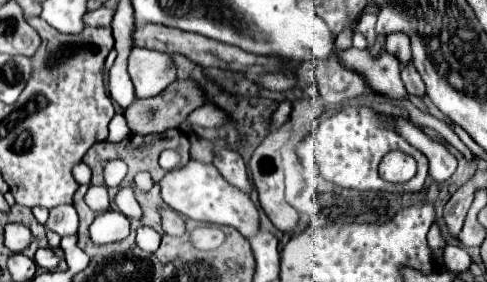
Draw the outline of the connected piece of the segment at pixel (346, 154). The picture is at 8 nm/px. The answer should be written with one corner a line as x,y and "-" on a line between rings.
345,107
337,115
327,117
325,121
319,123
319,127
313,133
309,133
297,145
299,153
305,147
305,143
309,143
311,149
313,149
313,157
315,157
315,161
319,165
321,177
325,181
337,185
337,187
357,189
357,191
387,191
387,183
379,177
377,167
379,167
379,161
383,159
383,155
393,151
393,149
409,153
419,163
417,175
409,183
401,185
399,193
419,191
423,187
423,183
425,183
425,173
427,173
427,159
425,159
425,155
419,153
415,147
411,147
405,139
401,139
393,131
385,131
385,129
377,127
377,123
373,119
373,111
369,107

